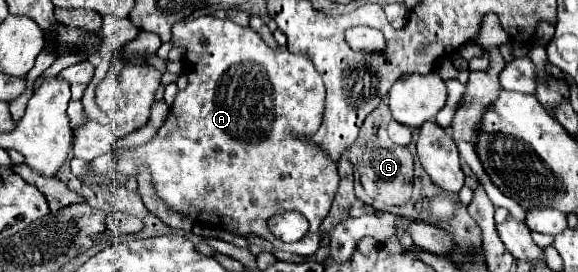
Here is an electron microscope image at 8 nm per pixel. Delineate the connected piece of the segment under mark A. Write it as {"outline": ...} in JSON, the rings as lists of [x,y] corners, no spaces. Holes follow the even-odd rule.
{"outline":[[[199,16],[191,22],[181,20],[173,24],[169,42],[185,48],[183,74],[189,78],[187,88],[179,90],[165,124],[151,142],[133,150],[125,150],[123,154],[109,152],[95,158],[91,168],[99,174],[99,178],[87,182],[99,186],[107,186],[111,182],[125,186],[127,176],[135,174],[135,168],[143,164],[153,172],[155,192],[159,198],[163,198],[171,208],[185,212],[187,218],[195,222],[211,222],[239,236],[257,234],[279,250],[297,256],[313,256],[321,242],[321,222],[329,214],[339,188],[337,164],[333,164],[311,142],[295,140],[291,136],[291,130],[311,136],[323,120],[325,86],[313,62],[305,54],[293,54],[287,48],[267,46],[263,38],[249,26],[243,28],[231,20],[219,20],[215,16]],[[283,210],[301,212],[309,220],[309,232],[295,244],[285,244],[267,228],[267,220]]]}

